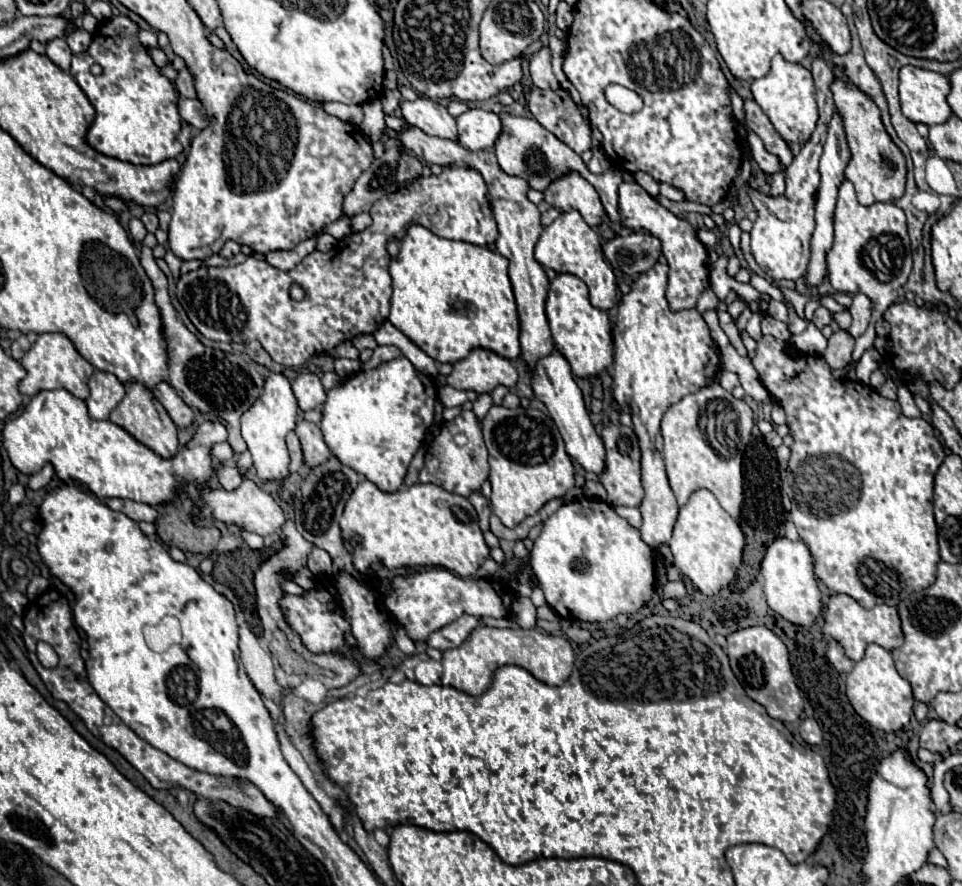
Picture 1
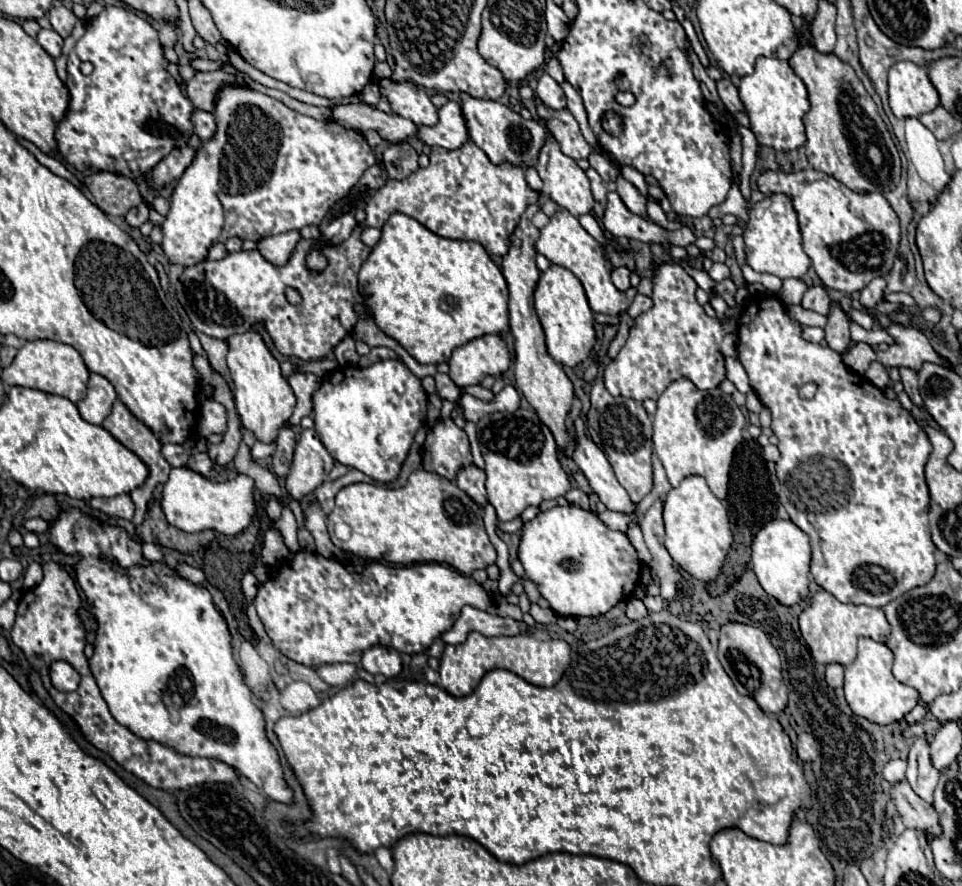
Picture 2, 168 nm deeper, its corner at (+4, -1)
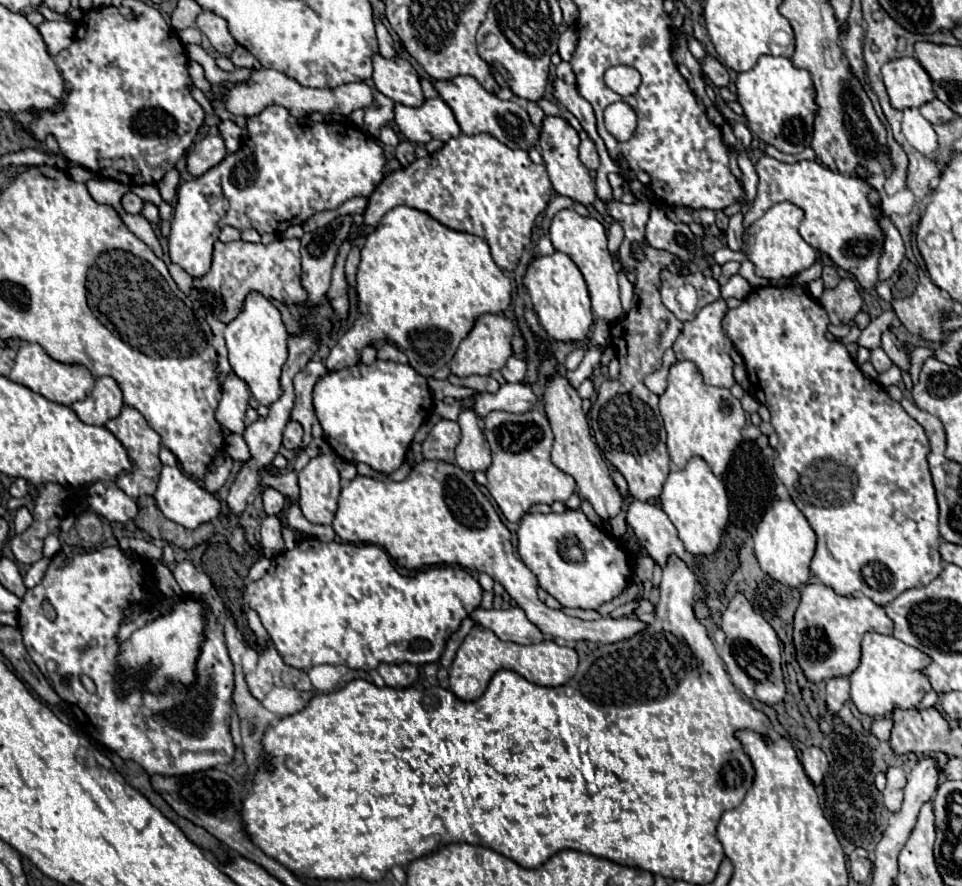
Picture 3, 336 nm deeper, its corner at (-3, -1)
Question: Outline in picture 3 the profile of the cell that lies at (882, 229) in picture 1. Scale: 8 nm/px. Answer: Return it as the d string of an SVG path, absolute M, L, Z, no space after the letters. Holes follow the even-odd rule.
M768 155L760 157L758 163L756 163L756 171L758 171L758 177L760 177L760 183L758 183L758 195L756 195L756 201L752 205L752 209L744 215L744 231L764 215L764 211L774 205L774 203L782 203L782 201L788 201L788 203L794 203L796 207L800 207L804 211L804 221L800 225L800 235L802 239L812 245L818 253L830 257L830 261L846 271L850 277L854 277L862 289L870 291L876 287L878 283L878 261L880 261L880 255L882 255L882 247L884 247L884 229L880 225L880 217L882 217L882 211L880 211L880 203L882 203L882 197L880 197L880 191L866 179L862 177L850 177L850 175L842 175L842 173L836 173L836 171L830 171L828 167L816 163L816 161L798 161L798 163L780 163Z

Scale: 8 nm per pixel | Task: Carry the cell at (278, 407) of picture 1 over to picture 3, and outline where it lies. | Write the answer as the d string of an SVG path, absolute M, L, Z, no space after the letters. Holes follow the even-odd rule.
M250 293L244 301L242 313L226 325L224 337L232 371L248 383L248 389L258 405L270 407L276 399L280 399L280 371L288 359L288 333L282 325L280 311L260 293Z

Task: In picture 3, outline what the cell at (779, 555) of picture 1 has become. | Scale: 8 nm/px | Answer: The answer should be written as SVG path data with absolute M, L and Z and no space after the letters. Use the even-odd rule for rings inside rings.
M774 501L774 505L762 517L754 533L754 553L760 563L760 569L772 579L780 581L786 587L802 587L810 581L810 561L816 549L816 535L808 525L806 517L798 511L792 501Z

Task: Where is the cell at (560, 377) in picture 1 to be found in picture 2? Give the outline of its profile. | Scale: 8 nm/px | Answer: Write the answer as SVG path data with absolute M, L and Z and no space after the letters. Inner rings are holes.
M583 421L575 423L575 433L577 433L577 449L573 453L573 461L587 477L591 489L599 495L599 499L605 503L607 509L633 515L637 505L629 499L629 493L619 485L605 453L591 439L587 439Z

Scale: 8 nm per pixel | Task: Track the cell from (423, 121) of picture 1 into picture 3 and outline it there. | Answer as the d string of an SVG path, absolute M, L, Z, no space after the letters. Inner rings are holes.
M374 55L372 79L376 89L396 103L404 103L406 107L420 107L420 103L424 103L420 77L416 69L402 57L384 59Z

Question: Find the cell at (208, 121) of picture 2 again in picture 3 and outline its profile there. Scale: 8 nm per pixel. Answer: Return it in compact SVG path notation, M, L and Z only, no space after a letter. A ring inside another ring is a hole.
M220 121L218 131L226 143L228 151L236 151L242 143L242 129L234 121Z

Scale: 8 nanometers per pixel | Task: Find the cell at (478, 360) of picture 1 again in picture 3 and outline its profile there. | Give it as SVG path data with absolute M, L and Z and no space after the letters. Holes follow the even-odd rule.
M484 315L476 321L474 329L470 331L470 335L460 343L456 355L450 361L450 371L458 377L468 377L468 375L490 375L490 371L502 369L508 361L508 357L512 355L512 333L514 327L510 323L510 319L506 319L504 315Z

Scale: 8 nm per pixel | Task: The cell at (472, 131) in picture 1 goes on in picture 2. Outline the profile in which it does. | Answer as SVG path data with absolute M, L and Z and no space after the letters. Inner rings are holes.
M447 101L437 109L439 121L435 125L417 127L417 139L427 143L429 147L439 145L445 149L457 149L465 141L469 141L469 133L465 131L465 119L461 119L461 107L455 101Z

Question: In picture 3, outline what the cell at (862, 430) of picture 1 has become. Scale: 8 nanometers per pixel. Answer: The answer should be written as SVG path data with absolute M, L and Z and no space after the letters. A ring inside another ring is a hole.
M786 285L786 287L758 287L752 289L750 295L742 301L740 307L730 309L724 319L724 331L732 339L734 347L744 359L750 383L752 383L752 393L754 397L768 407L772 415L772 425L780 437L780 445L776 447L776 461L774 461L774 471L786 485L794 505L804 513L808 519L810 527L818 535L818 545L816 553L812 559L812 573L828 587L832 587L838 595L866 595L870 597L876 605L884 607L892 599L896 599L900 593L912 589L912 587L924 587L932 579L936 579L942 571L942 557L938 553L940 547L940 533L938 533L938 503L936 503L936 491L932 485L932 475L928 471L928 437L924 435L924 429L904 411L904 407L890 399L886 389L874 381L862 375L858 365L852 361L848 355L846 347L842 343L832 343L824 337L828 327L828 315L822 309L822 305L810 297L810 293L800 287L800 285Z

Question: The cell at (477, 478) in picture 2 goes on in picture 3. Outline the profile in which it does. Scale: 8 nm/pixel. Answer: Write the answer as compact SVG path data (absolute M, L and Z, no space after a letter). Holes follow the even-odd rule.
M464 409L458 417L458 425L462 429L462 439L456 447L458 467L468 473L486 471L492 465L492 457L484 437L484 421L472 409Z

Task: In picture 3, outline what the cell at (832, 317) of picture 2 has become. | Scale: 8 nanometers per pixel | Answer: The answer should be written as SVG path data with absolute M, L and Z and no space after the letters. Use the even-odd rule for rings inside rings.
M842 279L836 289L824 291L824 295L820 297L820 305L826 309L830 323L838 327L838 325L850 323L854 319L854 315L862 307L862 297L858 295L854 281Z

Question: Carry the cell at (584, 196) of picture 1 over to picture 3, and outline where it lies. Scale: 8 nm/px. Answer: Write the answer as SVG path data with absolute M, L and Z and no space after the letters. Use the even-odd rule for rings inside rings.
M560 117L544 119L538 147L540 147L540 155L544 159L544 165L548 169L552 187L558 195L570 197L572 201L588 207L598 199L596 197L596 181L590 177L590 171L578 159L578 143L580 143L580 137L578 137L576 129L572 125L568 125L564 119L560 119Z

